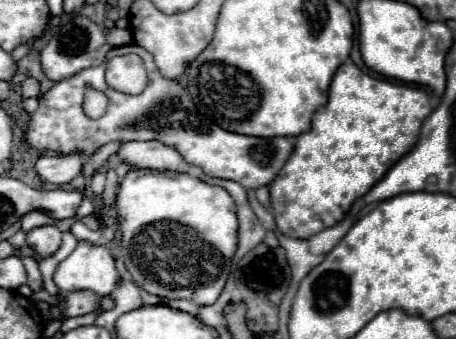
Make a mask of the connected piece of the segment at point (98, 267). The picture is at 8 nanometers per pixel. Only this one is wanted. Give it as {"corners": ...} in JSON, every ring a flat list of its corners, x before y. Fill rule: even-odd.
{"corners":[[78,241,76,249,56,267,54,283,62,293,90,289,98,295,110,295,118,283,116,259,106,245]]}

